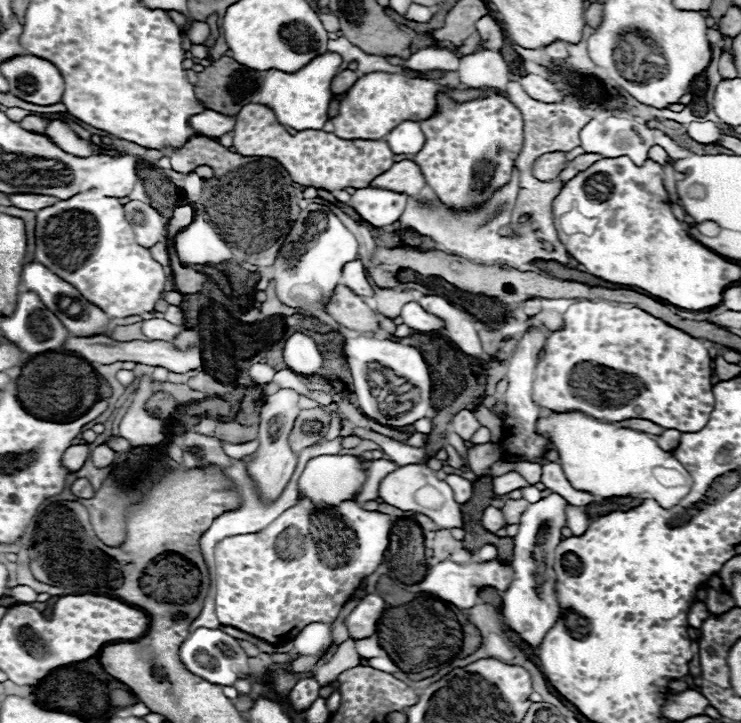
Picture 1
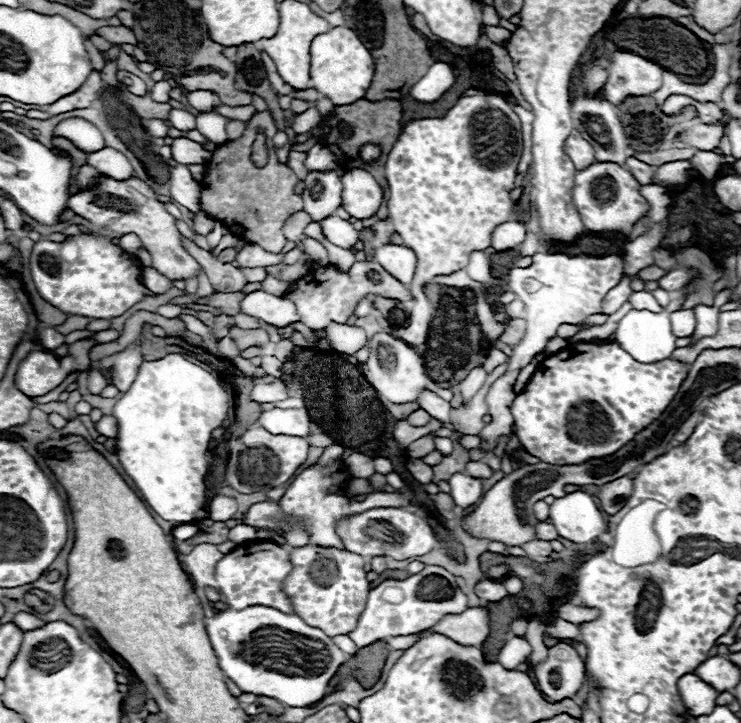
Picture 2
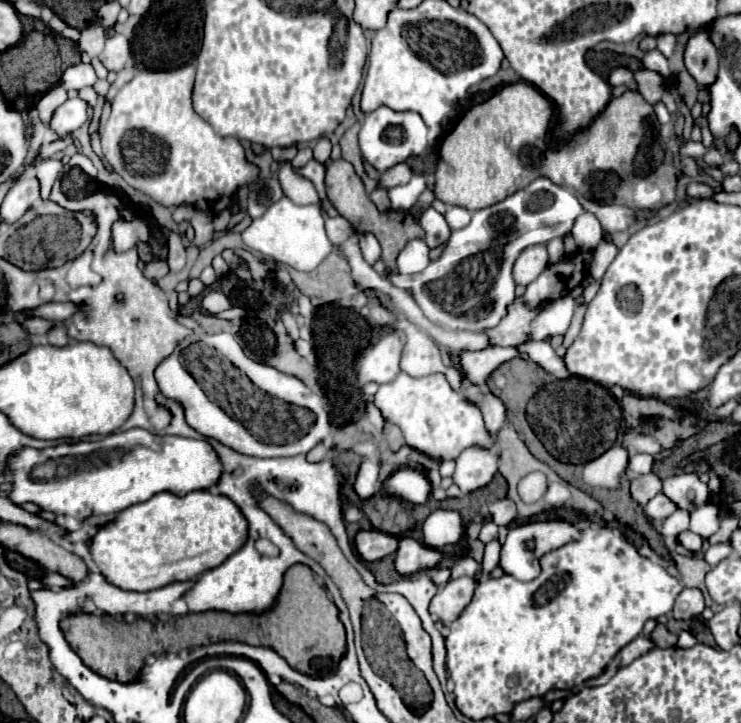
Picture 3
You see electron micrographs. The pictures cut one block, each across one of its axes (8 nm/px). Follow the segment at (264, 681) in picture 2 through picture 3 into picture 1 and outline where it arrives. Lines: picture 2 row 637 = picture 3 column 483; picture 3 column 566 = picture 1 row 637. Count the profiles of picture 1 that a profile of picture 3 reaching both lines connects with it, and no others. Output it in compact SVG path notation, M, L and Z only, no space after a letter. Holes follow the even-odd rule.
M198 628L196 632L192 632L180 646L180 660L192 674L218 686L232 686L238 678L246 678L248 672L248 656L240 648L238 640L224 634L222 630Z

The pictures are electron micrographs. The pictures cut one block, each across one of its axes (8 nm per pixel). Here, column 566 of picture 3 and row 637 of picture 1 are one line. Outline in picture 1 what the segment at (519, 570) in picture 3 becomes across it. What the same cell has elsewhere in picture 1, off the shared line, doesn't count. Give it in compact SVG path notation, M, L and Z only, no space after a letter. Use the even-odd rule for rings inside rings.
M550 494L548 498L528 504L522 514L518 534L514 536L514 552L510 558L510 566L514 570L514 578L508 590L500 592L502 596L502 616L506 626L518 632L528 644L540 646L546 632L556 624L560 616L560 608L556 602L554 582L556 574L552 572L554 550L562 540L560 530L566 526L566 500L558 494Z

